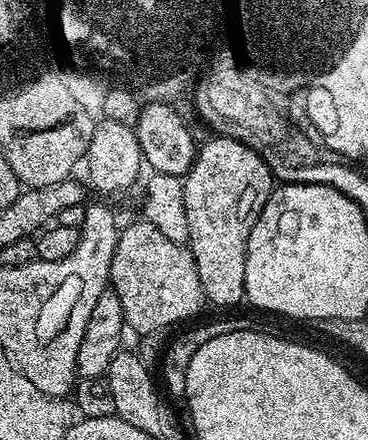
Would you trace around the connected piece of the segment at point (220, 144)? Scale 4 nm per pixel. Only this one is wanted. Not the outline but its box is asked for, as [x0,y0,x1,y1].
[183,136,274,306]

